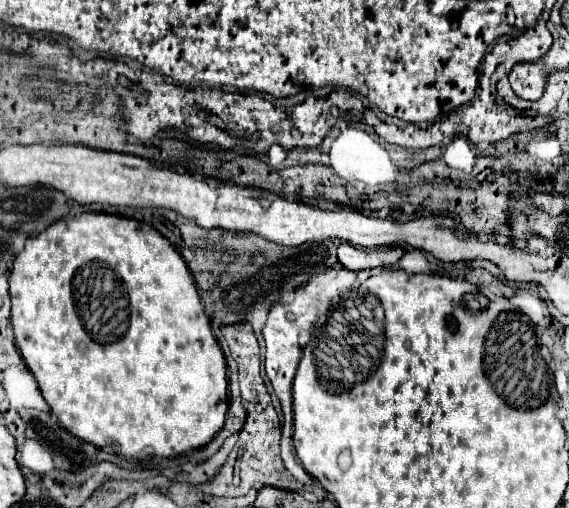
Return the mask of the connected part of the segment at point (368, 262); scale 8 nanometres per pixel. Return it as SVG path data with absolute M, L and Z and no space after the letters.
M342 243L338 247L338 261L350 269L350 271L364 271L374 267L388 267L398 263L398 259L404 255L402 247L392 247L386 251L358 251L356 247Z

